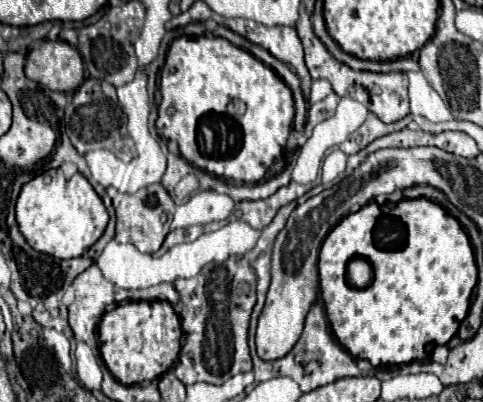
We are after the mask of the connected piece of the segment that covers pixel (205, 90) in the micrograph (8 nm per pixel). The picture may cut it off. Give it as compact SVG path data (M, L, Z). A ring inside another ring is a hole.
M182 35L174 39L162 67L160 95L162 99L156 119L158 133L168 141L176 141L182 157L198 169L236 183L258 183L266 175L268 167L286 145L294 121L294 97L284 79L278 77L272 67L264 65L252 53L228 43L222 37ZM234 99L246 105L242 115L228 113L228 103Z

